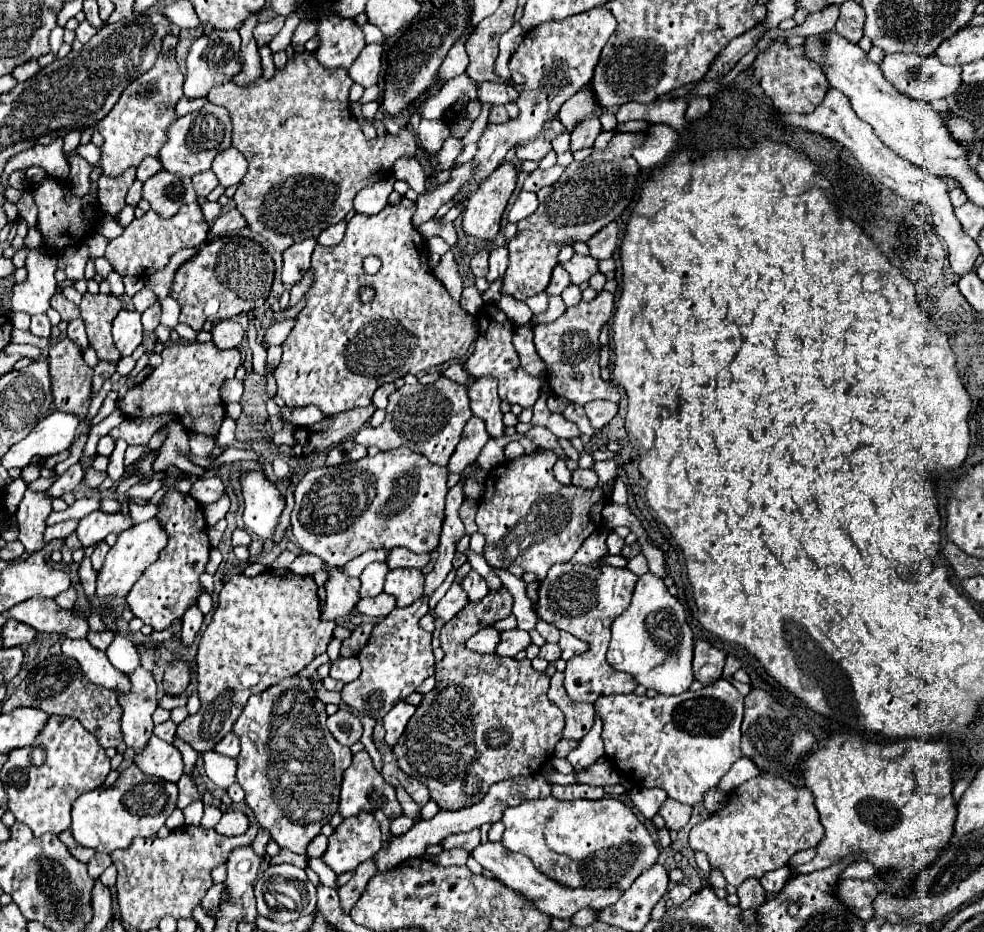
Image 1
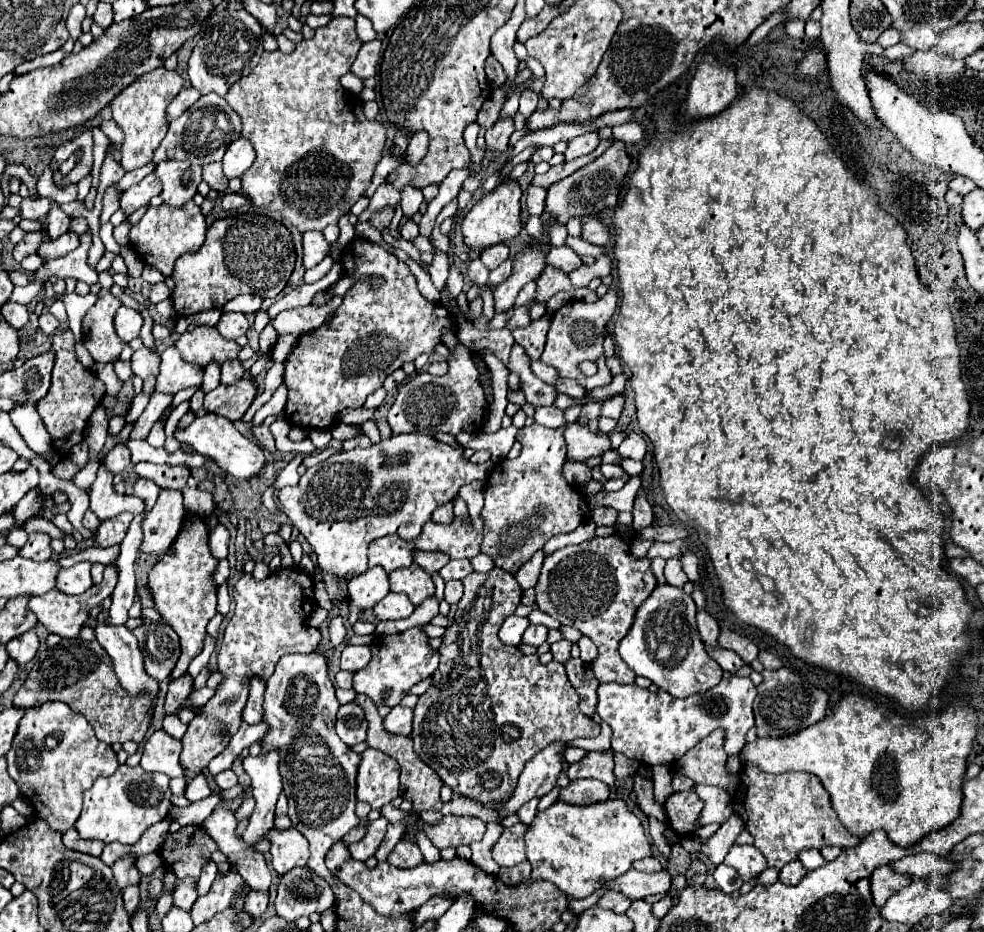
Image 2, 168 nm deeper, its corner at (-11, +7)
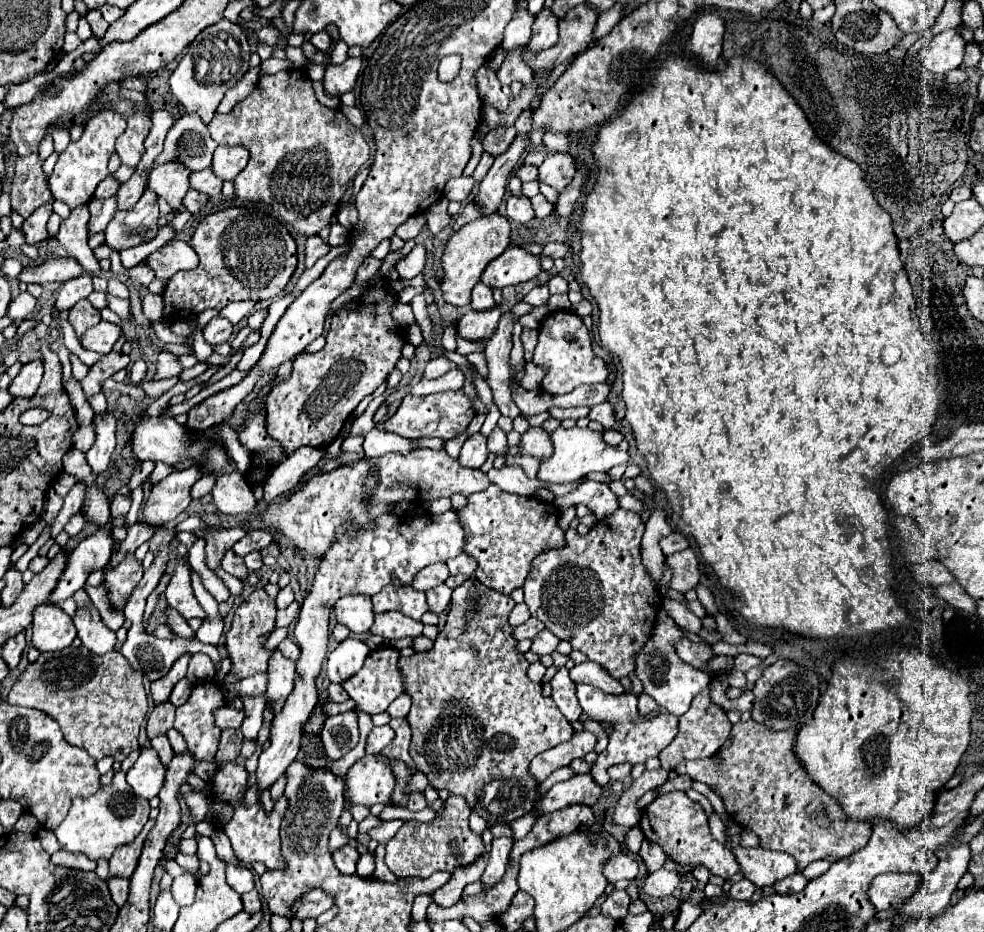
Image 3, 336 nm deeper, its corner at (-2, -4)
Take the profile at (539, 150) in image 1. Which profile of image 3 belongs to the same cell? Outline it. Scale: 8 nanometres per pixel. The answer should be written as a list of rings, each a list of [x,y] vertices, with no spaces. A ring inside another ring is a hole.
[[[523,164],[523,166],[519,166],[517,168],[517,178],[521,180],[521,182],[531,182],[531,180],[537,180],[537,166],[527,166],[527,164]]]

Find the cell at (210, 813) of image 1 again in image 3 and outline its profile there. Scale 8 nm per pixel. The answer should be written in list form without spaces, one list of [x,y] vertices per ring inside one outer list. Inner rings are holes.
[[[227,864],[227,884],[237,892],[237,894],[245,894],[251,892],[255,888],[253,882],[253,872],[249,868],[235,868],[231,864]]]

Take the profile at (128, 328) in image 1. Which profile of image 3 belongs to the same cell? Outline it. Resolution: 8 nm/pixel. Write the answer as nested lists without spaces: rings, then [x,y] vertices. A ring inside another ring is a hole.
[[[99,322],[95,326],[91,326],[83,338],[81,338],[81,346],[85,350],[93,350],[93,352],[99,352],[99,354],[107,354],[111,352],[113,344],[117,342],[117,338],[121,336],[121,328],[111,324],[111,322]]]

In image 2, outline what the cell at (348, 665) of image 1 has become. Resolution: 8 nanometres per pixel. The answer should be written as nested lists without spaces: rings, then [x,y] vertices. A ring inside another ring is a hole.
[[[346,645],[342,651],[342,669],[344,671],[360,671],[368,665],[370,661],[370,647],[368,645]]]

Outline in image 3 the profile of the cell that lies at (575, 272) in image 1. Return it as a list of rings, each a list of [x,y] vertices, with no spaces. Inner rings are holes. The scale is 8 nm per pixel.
[[[509,246],[499,258],[489,262],[481,276],[481,282],[493,288],[505,288],[519,282],[527,282],[541,272],[543,270],[537,256],[529,254],[519,246]]]

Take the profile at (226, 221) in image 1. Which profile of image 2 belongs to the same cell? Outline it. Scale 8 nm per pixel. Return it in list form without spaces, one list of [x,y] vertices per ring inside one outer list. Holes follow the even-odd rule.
[[[224,193],[222,195],[222,207],[226,211],[234,211],[238,207],[244,207],[246,203],[248,203],[248,199],[244,195],[240,195],[240,193]]]

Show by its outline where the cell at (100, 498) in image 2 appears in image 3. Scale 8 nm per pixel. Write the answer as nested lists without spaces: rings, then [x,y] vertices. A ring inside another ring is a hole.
[[[105,410],[103,414],[95,412],[93,414],[93,426],[95,426],[95,442],[93,446],[85,452],[87,462],[95,472],[105,472],[109,466],[109,460],[115,450],[115,428],[117,428],[117,416],[113,410]]]

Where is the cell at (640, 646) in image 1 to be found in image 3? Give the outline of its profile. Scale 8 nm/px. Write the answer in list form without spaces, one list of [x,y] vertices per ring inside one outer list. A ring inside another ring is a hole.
[[[661,610],[657,616],[657,624],[653,628],[653,634],[649,638],[649,644],[645,644],[643,652],[639,652],[639,656],[637,656],[637,668],[635,668],[639,680],[643,682],[645,694],[649,694],[661,708],[665,708],[667,712],[677,714],[677,716],[685,714],[689,710],[695,694],[699,694],[711,682],[709,674],[685,664],[683,660],[677,660],[675,650],[671,648],[671,642],[675,642],[679,638],[683,638],[681,630],[673,622],[673,618],[665,610]]]

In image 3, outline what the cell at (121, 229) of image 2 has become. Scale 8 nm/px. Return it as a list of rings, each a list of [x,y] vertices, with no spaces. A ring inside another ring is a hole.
[[[53,258],[37,268],[23,268],[17,276],[25,284],[47,284],[47,282],[65,282],[73,276],[83,274],[85,270],[75,258]]]

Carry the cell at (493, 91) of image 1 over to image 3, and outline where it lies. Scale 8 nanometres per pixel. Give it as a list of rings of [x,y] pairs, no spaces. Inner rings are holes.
[[[527,110],[527,112],[523,112],[523,114],[519,116],[519,120],[515,122],[515,130],[517,130],[519,134],[529,134],[529,132],[531,132],[531,128],[533,128],[531,116],[533,116],[533,112]]]

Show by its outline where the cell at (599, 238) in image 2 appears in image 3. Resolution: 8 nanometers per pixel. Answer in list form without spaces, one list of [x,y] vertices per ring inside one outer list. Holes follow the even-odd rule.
[[[545,244],[543,252],[537,258],[563,258],[569,252],[567,244]]]

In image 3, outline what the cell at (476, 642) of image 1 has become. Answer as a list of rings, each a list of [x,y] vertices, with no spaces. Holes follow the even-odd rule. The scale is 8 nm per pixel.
[[[531,616],[525,624],[521,624],[521,626],[517,626],[517,628],[513,630],[513,636],[515,636],[517,640],[523,640],[523,638],[535,638],[541,630],[545,630],[545,624]]]

